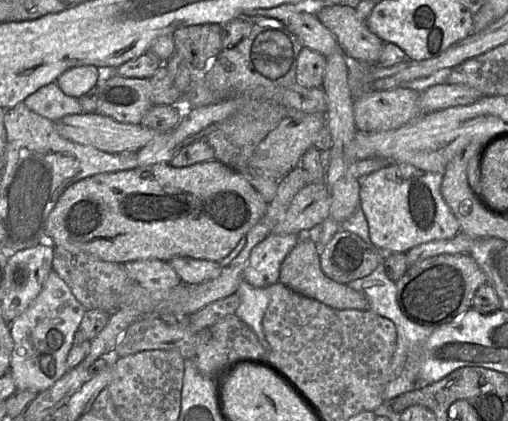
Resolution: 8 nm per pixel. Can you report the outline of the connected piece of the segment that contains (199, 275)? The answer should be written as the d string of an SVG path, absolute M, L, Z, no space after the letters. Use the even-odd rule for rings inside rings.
M176 257L168 261L185 284L200 284L218 277L222 266L219 262Z

